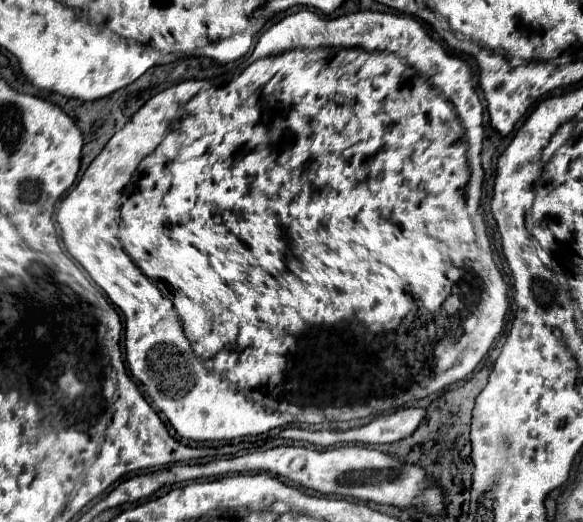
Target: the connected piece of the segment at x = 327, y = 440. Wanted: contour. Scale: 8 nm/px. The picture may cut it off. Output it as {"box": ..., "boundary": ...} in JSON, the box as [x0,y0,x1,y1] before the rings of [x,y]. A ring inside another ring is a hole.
{"box":[290,407,424,445],"boundary":[[[402,407],[388,415],[378,415],[368,425],[350,431],[306,431],[290,427],[290,439],[308,441],[312,445],[338,445],[338,443],[394,443],[414,433],[414,429],[424,419],[424,409],[420,407]]]}

